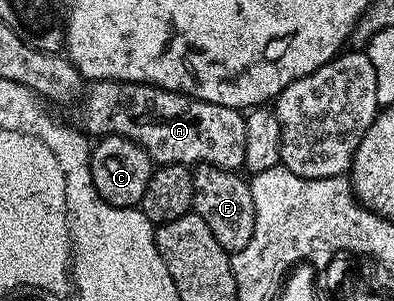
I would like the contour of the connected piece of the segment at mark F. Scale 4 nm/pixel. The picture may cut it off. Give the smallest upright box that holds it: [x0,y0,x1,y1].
[191,164,255,254]

